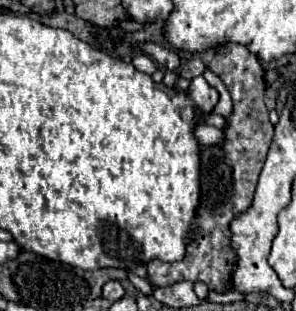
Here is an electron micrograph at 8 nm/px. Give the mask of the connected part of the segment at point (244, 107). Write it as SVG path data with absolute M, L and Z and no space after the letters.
M222 43L216 47L216 55L212 59L212 67L216 73L222 73L222 81L226 83L234 111L228 117L228 129L224 131L226 143L224 147L200 147L200 181L202 181L202 197L200 207L196 211L196 233L194 241L186 249L186 257L178 263L150 261L148 263L148 281L154 287L170 287L180 281L202 281L208 289L226 293L230 291L232 275L236 271L236 251L230 245L230 223L240 213L248 211L252 205L252 195L256 191L256 179L264 167L264 159L270 149L274 127L268 119L268 109L264 105L264 69L258 63L258 57L252 55L244 45L238 43Z

